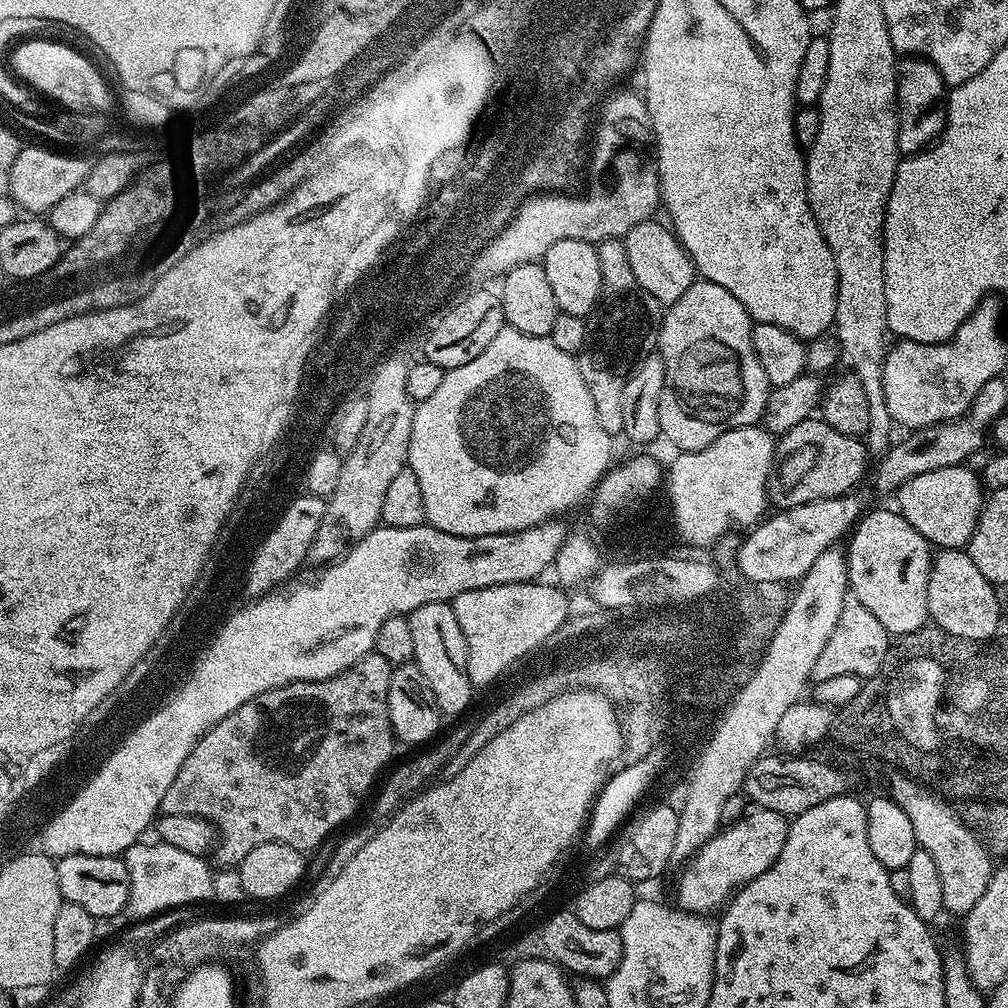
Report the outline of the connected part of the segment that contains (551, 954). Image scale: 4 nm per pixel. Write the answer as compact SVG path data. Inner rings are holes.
M557 910L539 925L540 940L544 943L547 959L556 961L569 973L577 972L580 978L591 978L601 982L618 970L618 962L622 962L622 938L615 928L610 930L594 930L594 926L586 926L575 911Z

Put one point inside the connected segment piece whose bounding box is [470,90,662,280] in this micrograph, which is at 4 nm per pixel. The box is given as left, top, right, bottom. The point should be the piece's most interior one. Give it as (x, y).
(625, 188)

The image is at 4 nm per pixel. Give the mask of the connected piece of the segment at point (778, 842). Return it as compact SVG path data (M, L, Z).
M756 808L733 824L721 827L720 831L711 836L696 851L696 855L679 869L680 881L676 884L675 907L681 912L697 914L712 914L712 911L715 913L723 909L733 893L758 878L758 874L770 870L778 854L782 854L789 823L789 817L774 810Z

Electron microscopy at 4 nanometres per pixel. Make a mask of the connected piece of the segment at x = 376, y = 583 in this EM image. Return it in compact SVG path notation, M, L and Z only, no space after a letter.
M427 522L418 526L410 526L409 528L377 526L373 532L366 534L361 540L355 541L343 556L331 561L327 566L321 567L317 571L320 573L309 584L293 583L291 586L281 587L279 590L270 592L266 596L253 599L249 603L252 604L249 608L241 607L239 609L238 624L233 636L226 637L220 632L212 638L215 643L215 648L212 648L211 655L208 655L207 659L203 659L203 663L200 663L198 672L192 676L191 683L188 683L187 687L184 687L183 691L180 691L179 697L170 706L159 709L155 716L144 716L135 725L137 728L105 758L104 765L93 774L92 781L89 784L85 783L80 788L80 799L76 800L75 804L72 804L72 807L68 808L68 811L64 812L59 820L56 820L55 824L52 824L51 828L48 829L48 837L42 840L43 851L53 858L69 856L70 854L120 856L131 844L137 843L143 837L140 835L147 828L149 831L153 827L154 821L161 811L160 803L162 802L162 798L166 798L166 790L170 790L170 782L174 782L174 778L178 778L178 770L182 766L182 762L186 762L190 750L194 750L194 746L199 742L200 736L208 724L214 727L222 718L234 714L234 710L238 710L238 706L250 702L258 694L262 694L263 692L269 692L275 688L292 684L295 680L329 680L330 678L334 678L338 673L345 672L347 668L353 668L363 656L368 655L369 652L375 649L376 639L382 630L382 626L392 616L404 616L415 610L418 606L429 604L430 602L451 602L455 600L458 594L466 594L466 590L482 590L486 586L527 584L529 582L539 581L543 577L540 575L548 567L553 567L556 564L556 555L560 547L563 546L565 539L566 532L563 532L556 525L556 522L530 526L526 530L518 530L517 532L486 534L485 536L455 536L454 534L446 534L442 530L433 528Z

